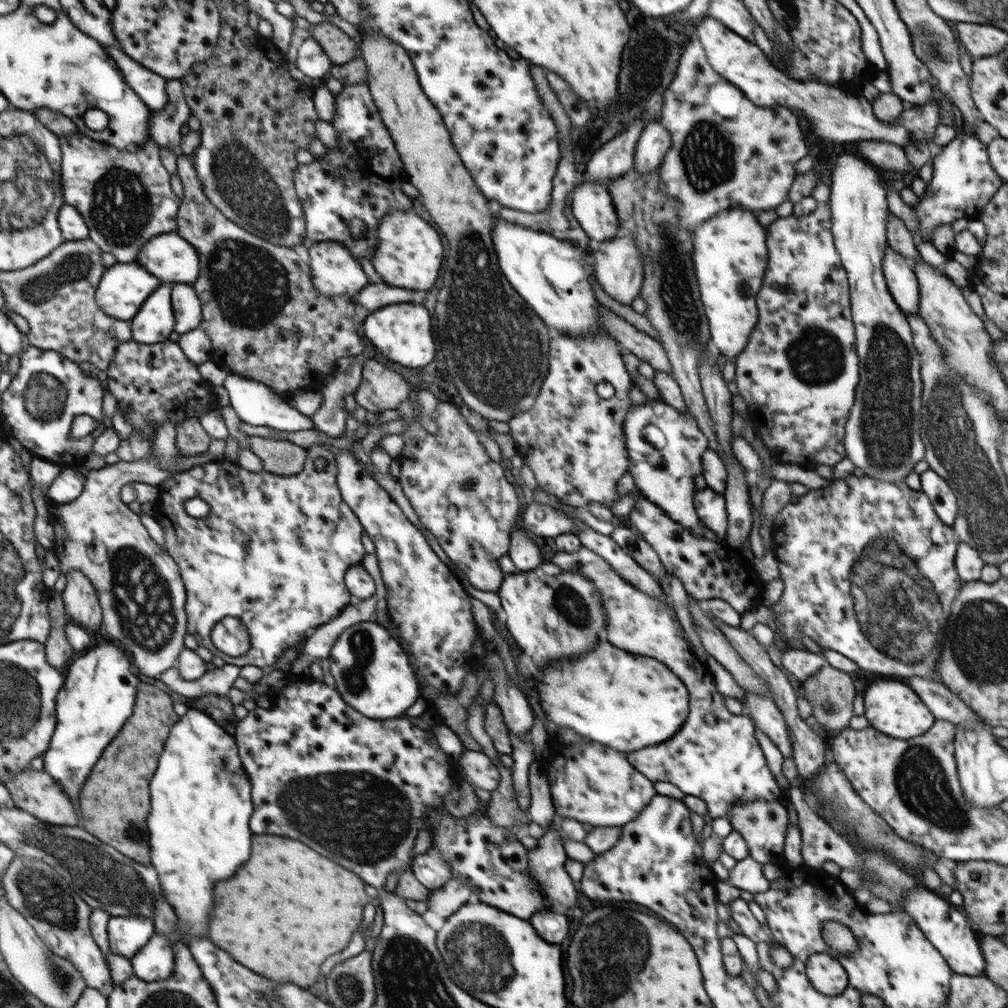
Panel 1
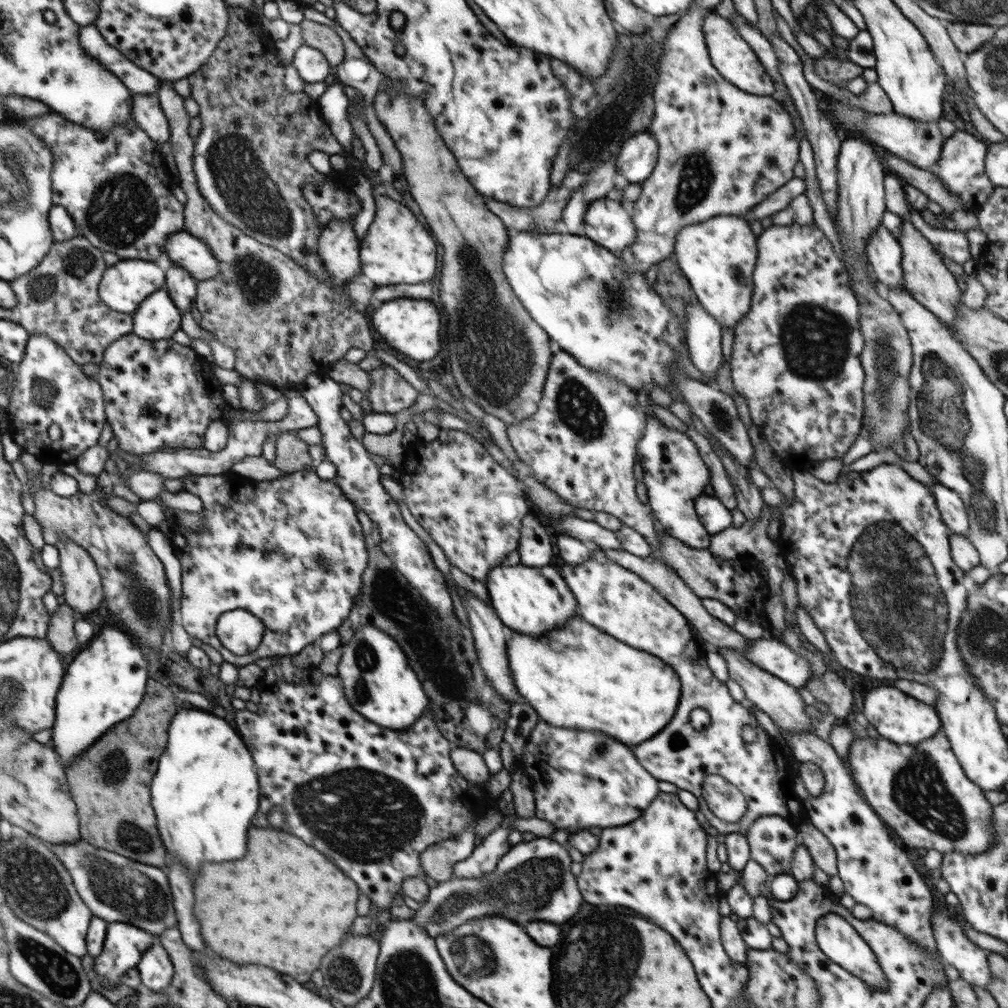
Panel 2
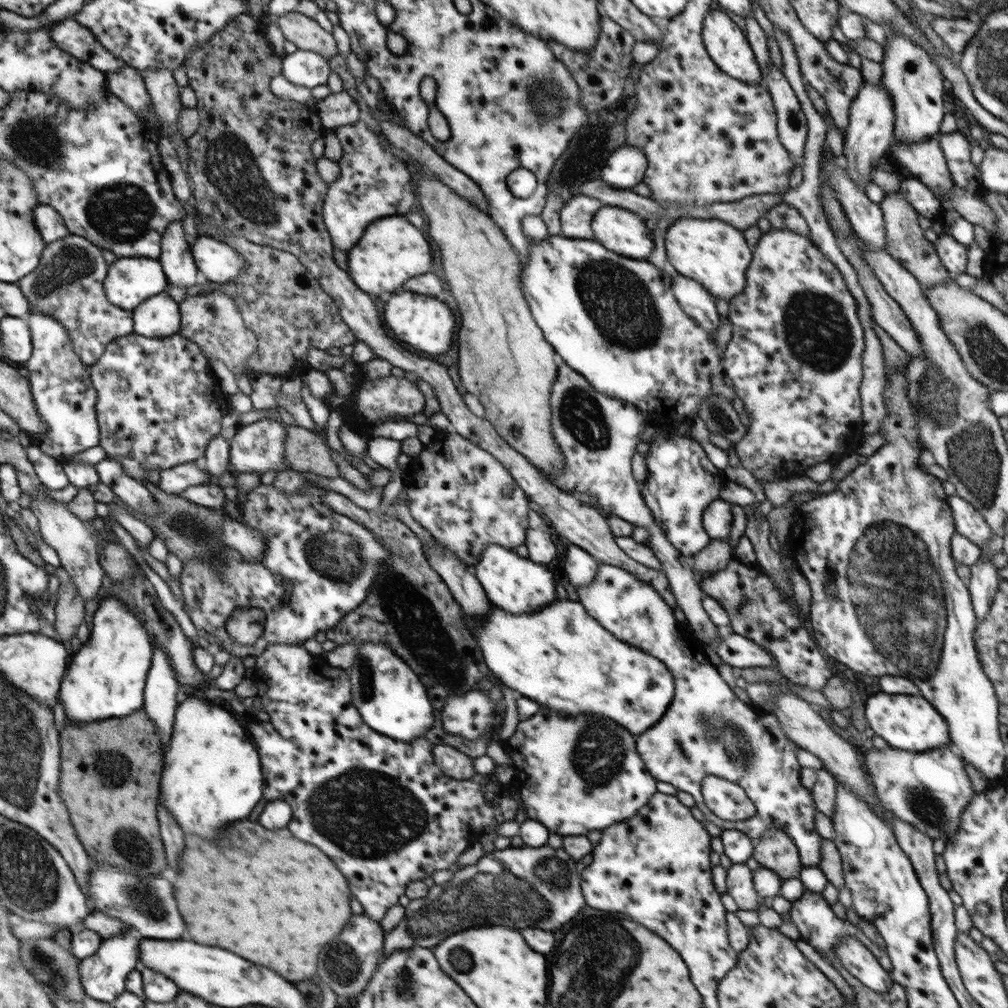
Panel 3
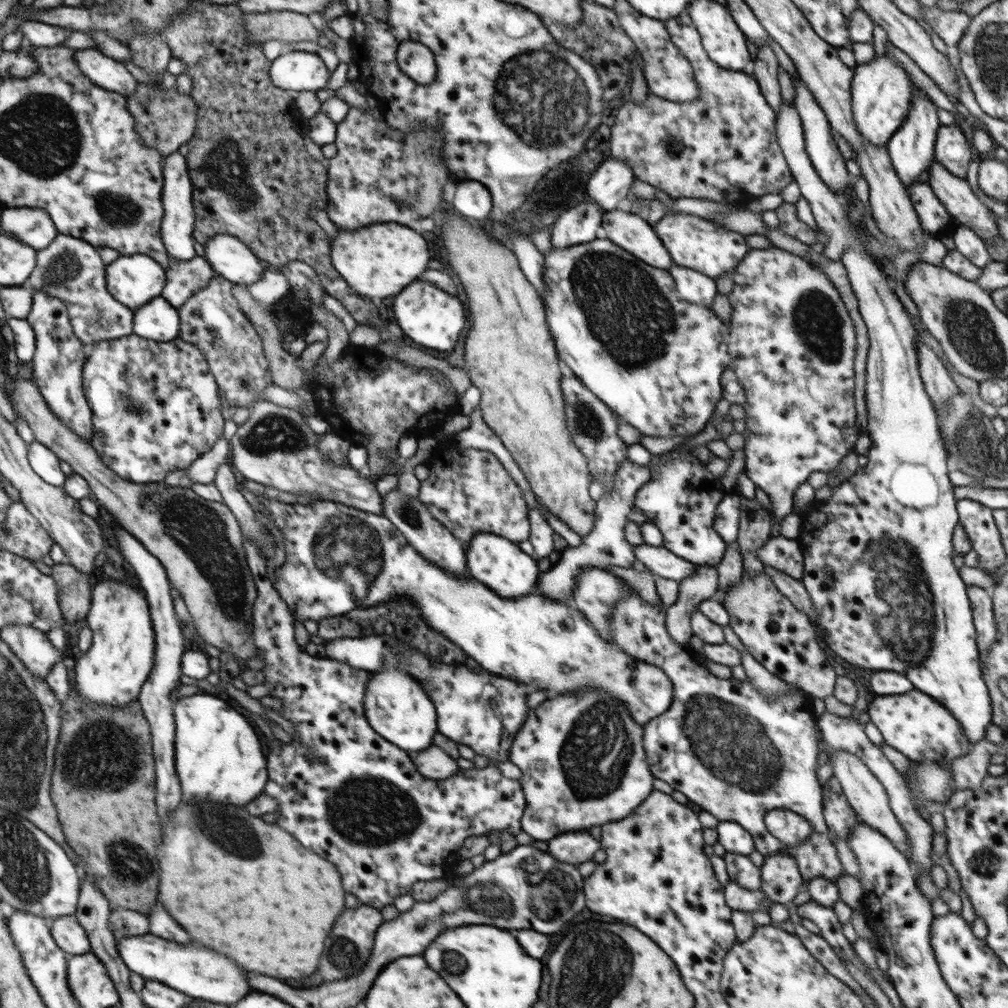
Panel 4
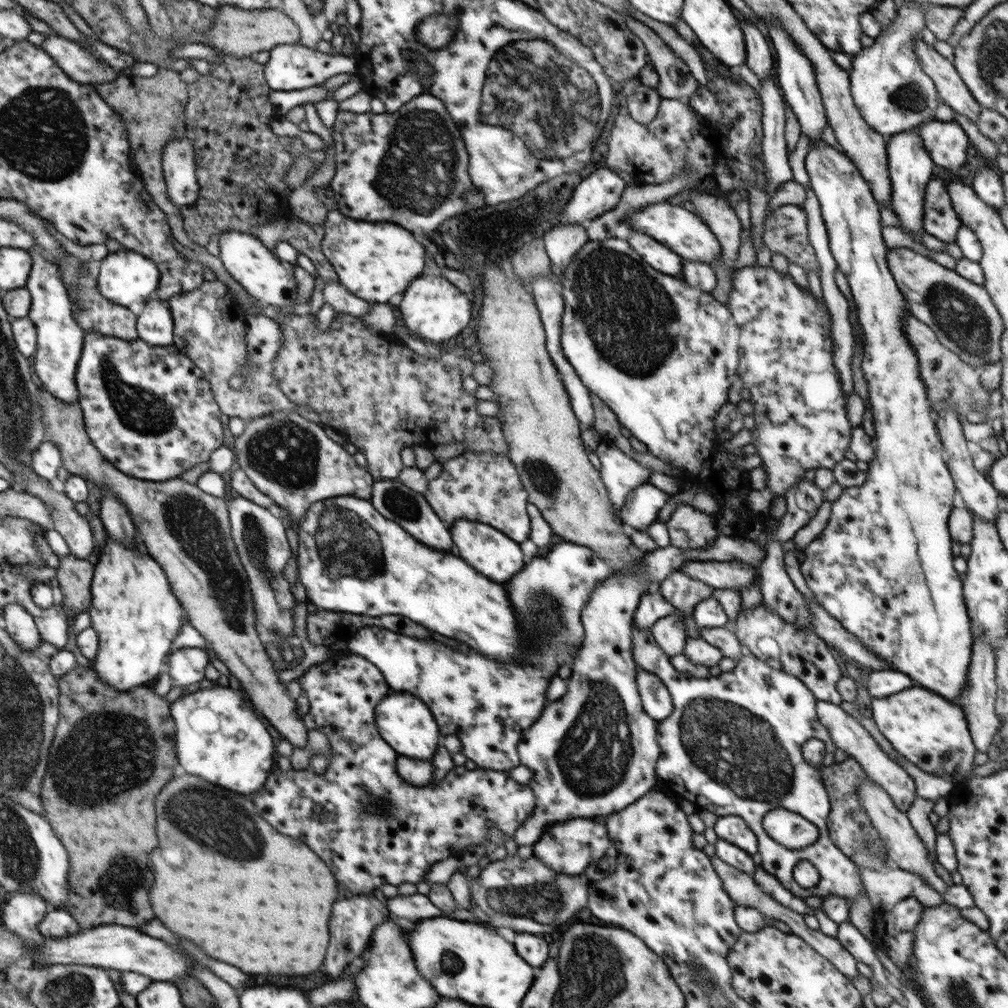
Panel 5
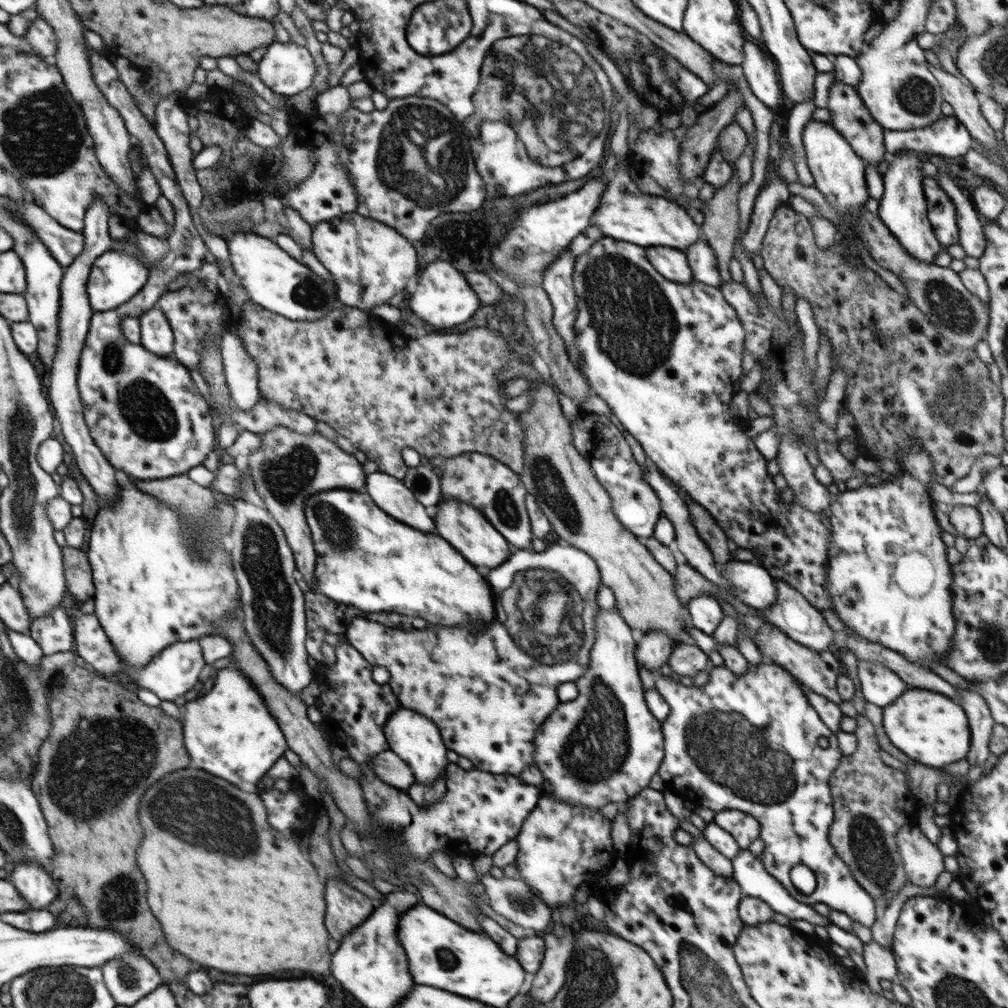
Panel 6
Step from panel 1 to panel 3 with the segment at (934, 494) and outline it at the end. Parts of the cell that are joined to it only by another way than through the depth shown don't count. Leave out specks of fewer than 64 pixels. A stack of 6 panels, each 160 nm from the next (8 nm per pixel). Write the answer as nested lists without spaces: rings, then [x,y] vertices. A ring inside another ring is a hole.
[[[949,496],[956,533],[965,536],[968,540],[982,548],[993,536],[985,518],[979,514],[974,505],[966,503],[961,497]]]

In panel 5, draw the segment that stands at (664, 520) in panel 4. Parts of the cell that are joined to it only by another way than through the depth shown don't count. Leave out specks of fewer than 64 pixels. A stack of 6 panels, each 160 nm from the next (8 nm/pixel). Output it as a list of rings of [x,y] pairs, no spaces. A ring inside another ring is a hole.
[[[650,483],[634,488],[621,508],[620,520],[625,526],[646,531],[647,526],[656,521],[658,511],[666,506],[670,497]],[[680,503],[666,521],[670,545],[682,550],[706,548],[720,535],[715,515],[706,514],[694,506]]]

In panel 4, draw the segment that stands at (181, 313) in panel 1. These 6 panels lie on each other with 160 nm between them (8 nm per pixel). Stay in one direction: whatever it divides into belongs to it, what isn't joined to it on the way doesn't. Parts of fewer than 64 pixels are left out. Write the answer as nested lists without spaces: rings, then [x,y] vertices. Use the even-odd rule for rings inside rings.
[[[176,151],[162,158],[162,167],[165,217],[161,225],[161,236],[165,240],[166,252],[178,261],[192,261],[197,258],[194,240],[192,240],[196,218],[193,205],[193,184],[188,172],[187,160],[184,155]]]

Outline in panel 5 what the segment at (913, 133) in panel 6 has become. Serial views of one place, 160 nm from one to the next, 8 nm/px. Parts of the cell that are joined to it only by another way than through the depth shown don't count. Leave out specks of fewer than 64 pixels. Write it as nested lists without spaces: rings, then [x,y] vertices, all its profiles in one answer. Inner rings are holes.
[[[956,121],[922,123],[919,133],[935,165],[949,171],[966,162],[969,136]]]

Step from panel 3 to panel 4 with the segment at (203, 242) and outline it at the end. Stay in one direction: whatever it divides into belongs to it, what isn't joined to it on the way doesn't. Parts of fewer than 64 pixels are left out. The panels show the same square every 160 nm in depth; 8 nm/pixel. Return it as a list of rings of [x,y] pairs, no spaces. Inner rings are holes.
[[[218,234],[210,238],[205,251],[209,266],[218,272],[222,279],[232,284],[250,286],[258,282],[266,271],[254,252],[231,235]]]

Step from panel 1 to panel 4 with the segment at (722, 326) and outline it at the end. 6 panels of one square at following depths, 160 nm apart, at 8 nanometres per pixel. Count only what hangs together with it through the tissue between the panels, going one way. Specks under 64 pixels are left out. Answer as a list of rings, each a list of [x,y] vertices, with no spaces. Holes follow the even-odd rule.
[[[688,214],[665,215],[653,228],[658,239],[668,250],[674,265],[697,270],[716,281],[720,276],[733,272],[750,252],[744,235],[718,228],[712,221]]]

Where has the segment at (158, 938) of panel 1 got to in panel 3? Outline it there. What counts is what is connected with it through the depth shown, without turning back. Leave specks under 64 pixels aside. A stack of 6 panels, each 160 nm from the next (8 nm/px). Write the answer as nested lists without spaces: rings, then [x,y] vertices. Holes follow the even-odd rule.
[[[140,967],[140,972],[143,978],[143,991],[147,1003],[171,1003],[177,998],[181,990],[170,977],[150,970],[148,967]]]

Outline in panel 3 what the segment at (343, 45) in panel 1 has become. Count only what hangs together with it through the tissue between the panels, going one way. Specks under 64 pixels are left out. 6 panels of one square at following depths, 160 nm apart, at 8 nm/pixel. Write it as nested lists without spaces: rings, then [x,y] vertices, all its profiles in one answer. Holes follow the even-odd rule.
[[[287,12],[278,18],[273,16],[270,24],[280,27],[285,38],[293,42],[298,49],[321,54],[326,59],[339,52],[333,34],[302,13]]]

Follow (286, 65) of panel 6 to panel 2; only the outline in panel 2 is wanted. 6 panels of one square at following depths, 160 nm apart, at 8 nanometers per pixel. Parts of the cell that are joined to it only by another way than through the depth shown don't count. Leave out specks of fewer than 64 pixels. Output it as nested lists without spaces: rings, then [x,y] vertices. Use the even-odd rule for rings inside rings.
[[[301,45],[293,57],[292,63],[305,82],[322,82],[330,74],[331,65],[317,48]]]

